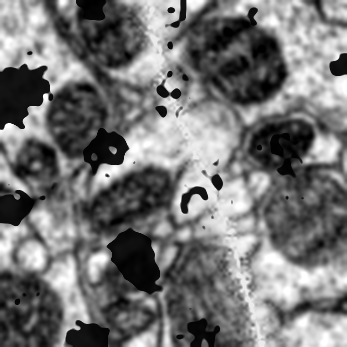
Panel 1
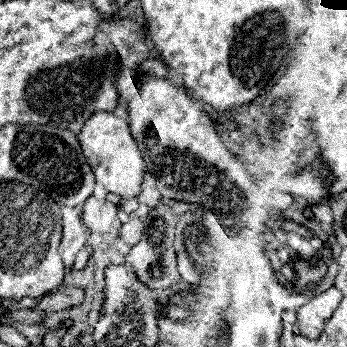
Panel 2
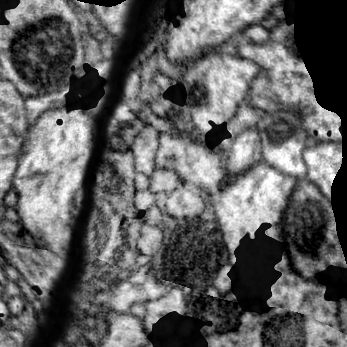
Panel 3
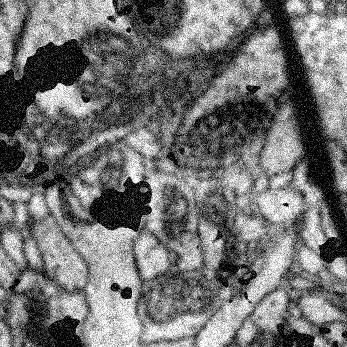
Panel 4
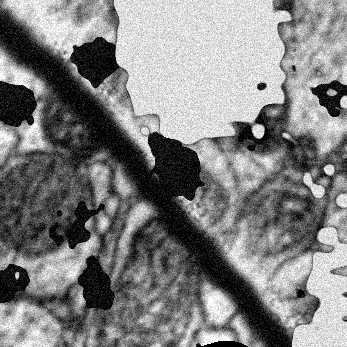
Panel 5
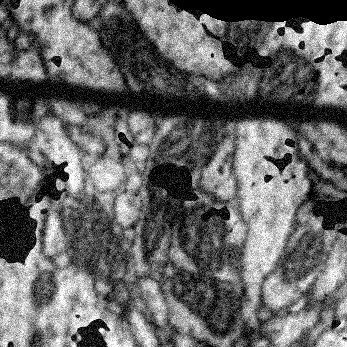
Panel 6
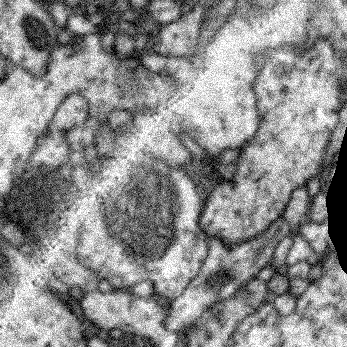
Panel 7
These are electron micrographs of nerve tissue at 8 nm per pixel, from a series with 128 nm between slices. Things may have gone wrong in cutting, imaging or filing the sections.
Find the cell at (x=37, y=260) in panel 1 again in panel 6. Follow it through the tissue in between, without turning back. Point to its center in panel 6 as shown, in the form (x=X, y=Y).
(x=305, y=252)

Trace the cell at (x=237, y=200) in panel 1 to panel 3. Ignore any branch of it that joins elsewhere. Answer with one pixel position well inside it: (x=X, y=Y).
(x=183, y=204)

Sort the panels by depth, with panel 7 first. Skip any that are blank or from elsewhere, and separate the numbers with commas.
7, 3, 6, 4, 2, 5, 1

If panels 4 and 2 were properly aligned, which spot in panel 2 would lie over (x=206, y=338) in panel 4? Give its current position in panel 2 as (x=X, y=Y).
(x=158, y=346)

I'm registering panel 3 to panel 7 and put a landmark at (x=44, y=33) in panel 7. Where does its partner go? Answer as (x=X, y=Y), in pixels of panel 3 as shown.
(x=198, y=79)

